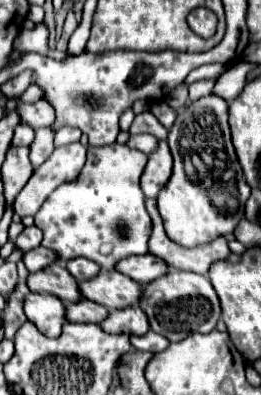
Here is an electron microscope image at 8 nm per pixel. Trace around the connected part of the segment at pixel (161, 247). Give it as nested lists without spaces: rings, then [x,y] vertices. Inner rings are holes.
[[[145,198],[145,200],[147,200],[145,202],[147,212],[153,220],[153,232],[149,238],[149,254],[161,258],[169,270],[191,270],[197,274],[207,274],[211,262],[229,256],[229,248],[227,244],[223,244],[221,238],[215,238],[213,242],[209,242],[209,246],[197,246],[197,248],[177,246],[177,242],[173,242],[163,230],[155,200],[153,198]]]

